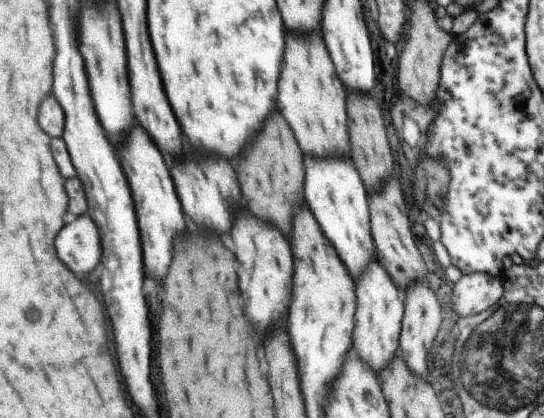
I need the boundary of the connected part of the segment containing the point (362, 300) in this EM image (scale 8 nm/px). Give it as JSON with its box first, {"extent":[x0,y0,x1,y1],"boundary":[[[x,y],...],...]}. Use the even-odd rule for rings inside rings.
{"extent":[352,260,404,372],"boundary":[[[376,260],[370,264],[368,272],[356,284],[356,326],[352,332],[352,346],[360,358],[374,370],[382,372],[398,354],[402,320],[404,320],[404,292],[394,284],[394,278],[386,272],[386,266]]]}

